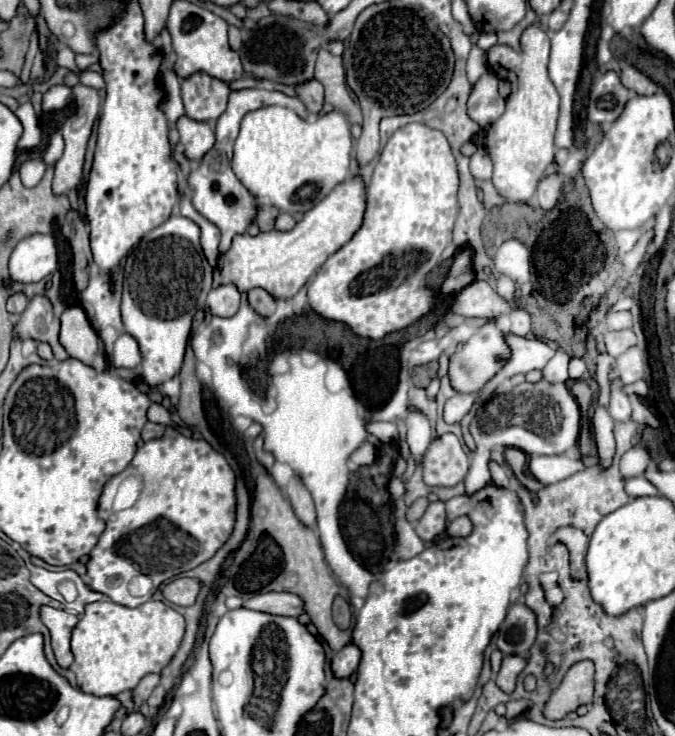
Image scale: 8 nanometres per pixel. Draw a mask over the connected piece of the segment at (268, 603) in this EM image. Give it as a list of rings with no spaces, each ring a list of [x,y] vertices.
[[[269,592],[269,594],[257,594],[249,598],[243,606],[259,612],[279,614],[279,616],[301,616],[305,614],[305,602],[297,594],[287,592]]]

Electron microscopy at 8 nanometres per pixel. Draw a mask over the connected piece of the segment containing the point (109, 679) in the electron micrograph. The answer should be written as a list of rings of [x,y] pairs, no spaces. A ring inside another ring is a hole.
[[[149,600],[137,608],[127,608],[115,602],[93,602],[85,606],[85,614],[73,628],[71,650],[77,668],[77,686],[93,696],[115,696],[123,690],[133,690],[147,674],[159,674],[177,654],[185,634],[185,618],[171,606]]]

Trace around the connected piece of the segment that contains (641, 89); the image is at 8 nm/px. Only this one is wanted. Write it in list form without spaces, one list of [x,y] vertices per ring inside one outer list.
[[[623,66],[621,82],[625,88],[633,90],[635,94],[655,94],[659,90],[659,86],[651,82],[645,74],[641,74],[635,66]]]

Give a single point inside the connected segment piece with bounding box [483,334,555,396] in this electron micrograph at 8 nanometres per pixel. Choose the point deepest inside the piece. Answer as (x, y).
(528, 355)

